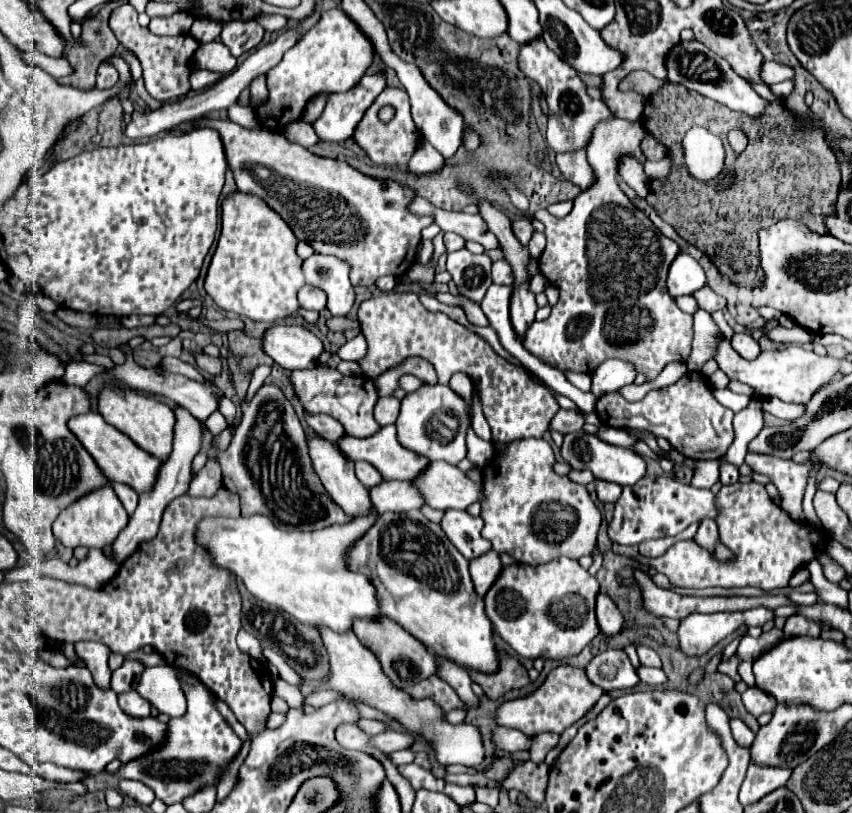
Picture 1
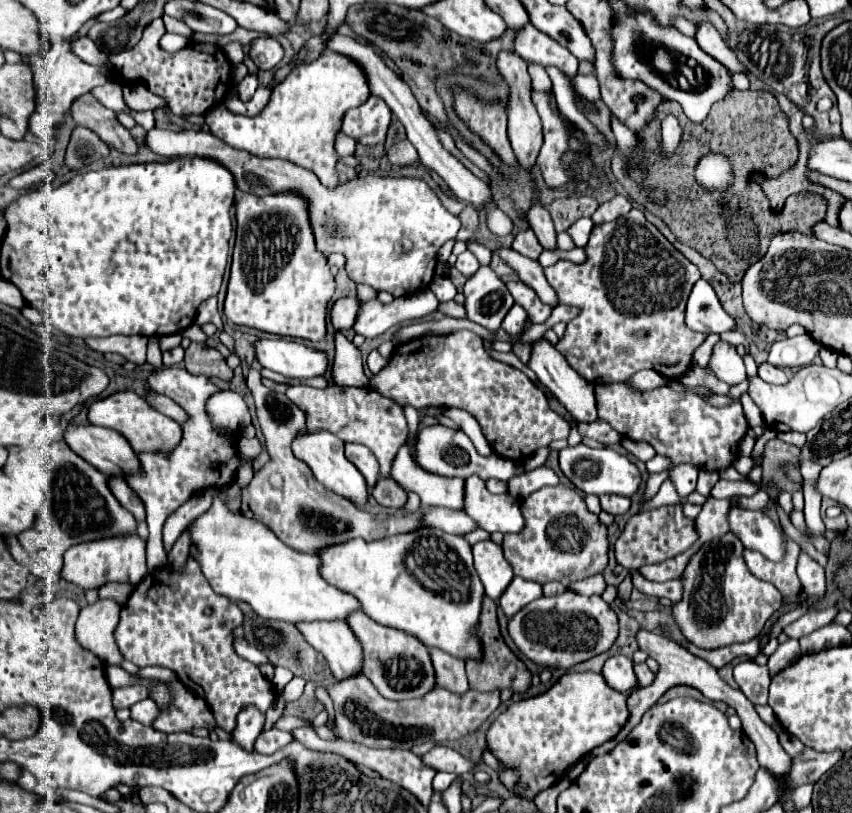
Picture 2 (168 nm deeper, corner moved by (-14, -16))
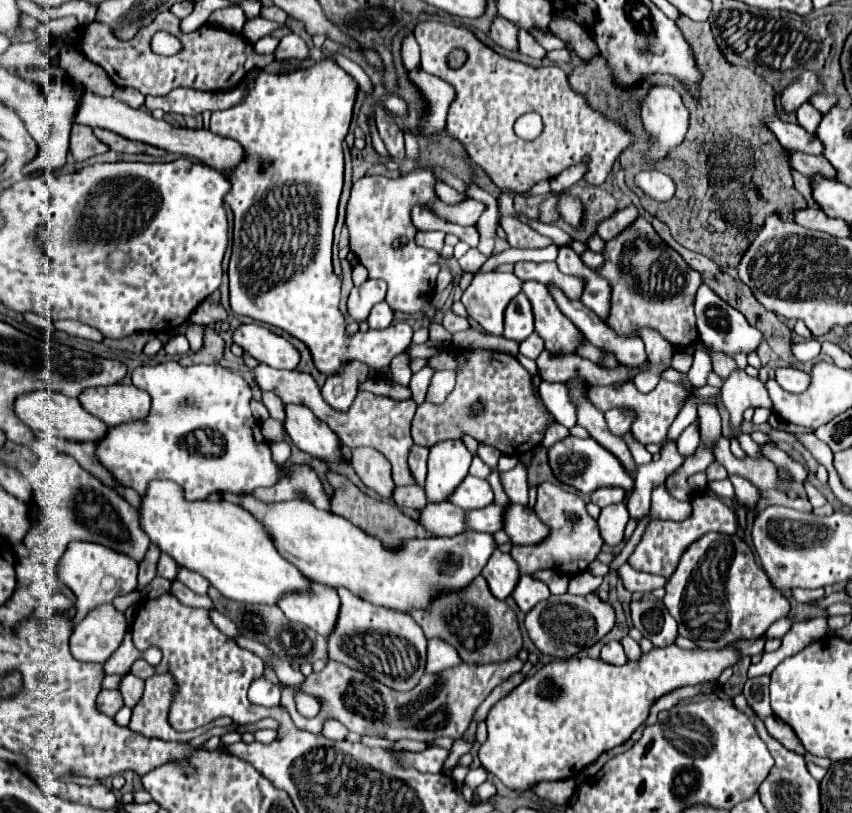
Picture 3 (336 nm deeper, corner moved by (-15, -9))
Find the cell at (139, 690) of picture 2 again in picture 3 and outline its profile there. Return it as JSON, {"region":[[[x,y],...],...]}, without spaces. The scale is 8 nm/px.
{"region":[[[104,689],[100,695],[98,695],[98,709],[110,717],[114,717],[120,709],[124,707],[124,701],[120,697],[120,691],[110,691],[110,689]]]}

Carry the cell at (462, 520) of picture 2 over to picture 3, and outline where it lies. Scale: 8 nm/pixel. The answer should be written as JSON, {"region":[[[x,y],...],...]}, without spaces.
{"region":[[[490,477],[490,485],[492,485],[492,489],[496,491],[496,495],[494,495],[494,505],[488,505],[488,507],[484,507],[484,509],[466,511],[464,523],[468,525],[470,531],[496,533],[498,529],[502,529],[502,513],[504,513],[504,507],[508,505],[508,495],[506,495],[504,489],[500,487],[500,479],[498,479],[498,477]]]}

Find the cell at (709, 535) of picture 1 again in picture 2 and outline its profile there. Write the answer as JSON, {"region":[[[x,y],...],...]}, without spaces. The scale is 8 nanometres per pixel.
{"region":[[[727,532],[703,544],[683,572],[683,598],[671,606],[675,624],[687,642],[703,650],[729,646],[735,642],[749,642],[763,632],[765,622],[783,606],[783,596],[775,586],[755,578],[745,560],[743,544]]]}

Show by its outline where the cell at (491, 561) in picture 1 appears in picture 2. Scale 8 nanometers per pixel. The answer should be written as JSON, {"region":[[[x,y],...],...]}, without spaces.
{"region":[[[513,578],[513,582],[507,586],[507,592],[499,598],[499,604],[503,612],[513,618],[521,608],[525,608],[529,602],[537,600],[543,596],[543,586],[523,580],[523,578]]]}

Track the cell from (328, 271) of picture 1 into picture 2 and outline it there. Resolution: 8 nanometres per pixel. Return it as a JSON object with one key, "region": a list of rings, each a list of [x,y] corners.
{"region":[[[429,288],[425,292],[397,298],[391,304],[381,304],[379,300],[371,300],[363,304],[359,320],[355,322],[353,330],[365,338],[375,338],[387,332],[391,326],[403,324],[407,320],[417,320],[435,312],[437,306],[439,300]]]}

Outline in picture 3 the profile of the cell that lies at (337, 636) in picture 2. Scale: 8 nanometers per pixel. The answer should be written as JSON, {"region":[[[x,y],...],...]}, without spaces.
{"region":[[[312,581],[312,593],[294,593],[280,599],[278,607],[290,621],[298,621],[318,635],[328,637],[336,627],[340,613],[340,599],[336,589]]]}

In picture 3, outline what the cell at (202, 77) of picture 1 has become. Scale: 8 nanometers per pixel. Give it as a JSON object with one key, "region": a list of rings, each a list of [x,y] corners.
{"region":[[[288,33],[286,37],[280,39],[276,51],[274,51],[274,59],[276,61],[284,61],[284,59],[308,59],[308,47],[306,43],[294,35],[294,33]]]}

